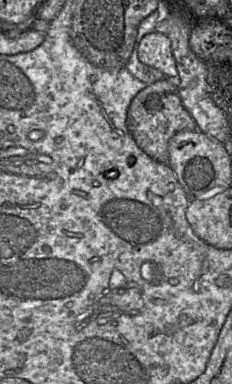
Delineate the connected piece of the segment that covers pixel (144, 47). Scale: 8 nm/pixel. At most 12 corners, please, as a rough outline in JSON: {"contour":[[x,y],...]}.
{"contour":[[152,32],[139,42],[144,66],[178,78],[171,42]]}

